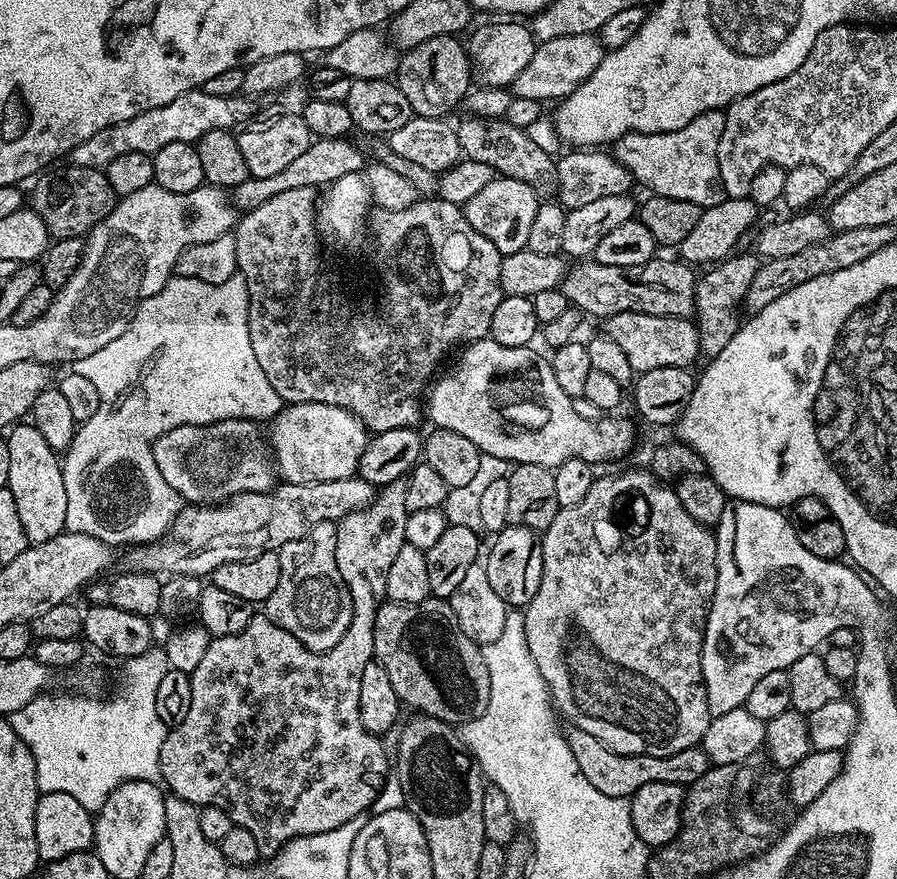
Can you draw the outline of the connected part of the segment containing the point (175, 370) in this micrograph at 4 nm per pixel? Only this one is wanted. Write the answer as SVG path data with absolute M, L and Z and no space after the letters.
M239 274L217 284L173 275L158 294L141 302L126 330L114 342L75 361L74 371L82 374L82 378L90 378L94 390L98 390L100 408L77 427L76 437L62 460L68 464L88 464L88 468L92 468L100 436L124 436L124 440L136 436L136 444L152 445L162 434L178 426L209 424L226 418L268 422L282 407L278 390L262 374L262 366L254 358L254 346L250 346L248 287Z

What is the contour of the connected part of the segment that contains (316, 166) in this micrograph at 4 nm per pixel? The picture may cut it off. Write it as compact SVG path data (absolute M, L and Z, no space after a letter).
M339 136L338 138L316 138L310 146L295 160L286 165L286 170L279 174L270 174L270 178L249 176L246 182L231 189L230 199L241 213L254 210L262 206L262 202L270 202L274 194L283 194L286 190L299 188L327 189L329 184L338 182L338 178L346 178L346 174L363 173L366 167L364 152L352 141L352 138Z

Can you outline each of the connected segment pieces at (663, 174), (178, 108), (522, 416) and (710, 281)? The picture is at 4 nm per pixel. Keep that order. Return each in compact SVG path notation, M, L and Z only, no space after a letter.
M717 110L698 114L694 122L686 122L682 130L669 132L627 132L620 140L615 141L614 157L626 168L637 185L641 184L653 196L666 198L682 198L682 202L694 202L702 210L710 206L718 206L718 202L726 199L722 182L719 180L718 142L722 138L723 111Z
M203 90L178 94L174 102L166 102L166 106L154 106L154 110L146 110L134 118L121 124L110 126L106 130L98 130L94 138L86 138L70 154L70 160L78 168L105 169L114 158L122 154L146 154L162 150L162 146L170 146L170 142L186 142L195 144L202 134L210 134L210 130L232 130L255 116L258 104L255 99L243 94L234 96L215 96L206 94Z
M491 338L473 340L459 353L460 365L450 369L444 377L441 375L431 385L426 396L427 419L429 416L435 427L466 434L466 438L470 438L470 442L474 442L474 446L478 446L478 450L485 457L512 460L513 465L533 464L555 470L562 462L578 458L587 464L600 466L603 460L616 460L624 455L634 436L631 422L608 418L587 420L579 417L572 405L573 397L565 394L554 378L551 359L547 355L539 356L534 349L532 346L502 346Z
M751 251L739 252L725 256L707 270L701 271L696 281L694 325L700 335L701 357L717 356L726 347L726 342L734 338L736 329L742 323L740 312L742 313L746 290L750 290L750 282L754 282L754 274L758 274L762 260Z

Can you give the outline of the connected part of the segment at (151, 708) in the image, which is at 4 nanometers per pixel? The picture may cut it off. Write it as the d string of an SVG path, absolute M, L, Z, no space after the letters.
M153 646L148 651L129 656L123 661L124 669L120 672L120 689L109 700L95 700L92 694L78 696L48 696L41 694L34 697L22 710L11 713L10 719L14 734L26 742L34 758L36 787L41 793L61 792L70 794L77 802L82 802L86 810L93 814L100 811L108 795L128 780L160 780L160 755L162 742L168 737L169 728L158 718L156 699L158 682L170 671L163 647Z

